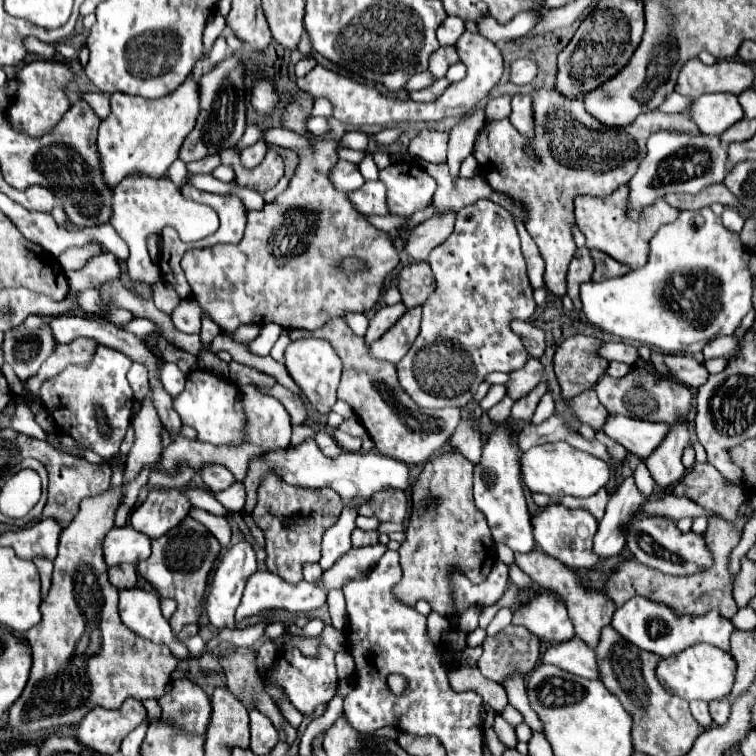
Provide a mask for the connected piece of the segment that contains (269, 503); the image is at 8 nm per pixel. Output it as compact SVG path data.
M269 476L259 488L259 502L253 510L253 520L267 538L267 570L285 582L301 582L303 562L319 562L323 532L335 524L341 510L343 500L331 488L297 488Z

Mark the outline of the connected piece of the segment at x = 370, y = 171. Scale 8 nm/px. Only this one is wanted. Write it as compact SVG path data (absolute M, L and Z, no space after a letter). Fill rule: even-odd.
M367 156L367 158L359 164L359 170L361 170L361 174L363 174L367 180L377 180L377 178L379 178L379 170L377 170L377 166L375 166L375 162L373 162L371 156Z

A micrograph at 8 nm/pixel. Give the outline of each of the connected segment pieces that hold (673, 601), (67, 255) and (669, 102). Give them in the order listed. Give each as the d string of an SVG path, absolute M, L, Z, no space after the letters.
M707 528L703 532L703 538L707 542L707 548L713 556L713 566L707 570L701 570L697 574L689 574L689 576L667 576L651 566L645 566L637 560L623 560L617 570L607 578L605 582L605 596L609 600L615 602L615 606L619 608L621 604L625 604L629 598L633 596L643 596L655 602L661 602L669 608L673 608L679 616L703 616L711 610L721 612L723 618L731 618L737 612L737 604L731 596L731 588L733 588L733 578L727 570L727 558L729 552L735 544L731 544L731 536L715 536L715 528Z
M89 244L89 246L83 246L83 248L65 250L57 258L57 262L61 262L61 268L65 272L71 272L71 270L81 270L87 264L87 260L91 260L91 258L95 258L99 254L103 254L103 248L99 248L97 244Z
M673 92L663 104L661 104L661 112L679 112L679 110L683 110L685 106L689 104L689 98L681 98L681 94L677 94L677 92Z

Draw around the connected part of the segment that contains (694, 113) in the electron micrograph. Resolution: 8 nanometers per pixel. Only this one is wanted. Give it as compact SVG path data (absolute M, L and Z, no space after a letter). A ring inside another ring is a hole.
M703 94L693 98L683 110L703 134L719 136L729 126L733 126L741 116L741 104L733 94Z

